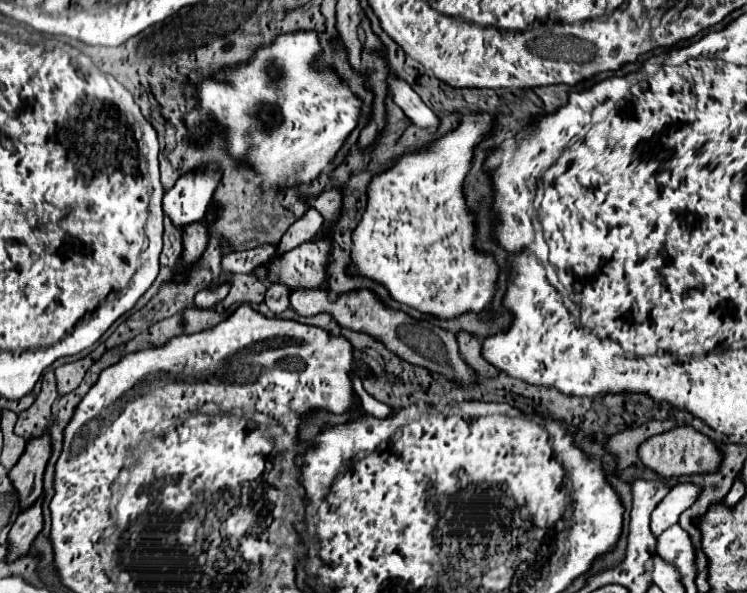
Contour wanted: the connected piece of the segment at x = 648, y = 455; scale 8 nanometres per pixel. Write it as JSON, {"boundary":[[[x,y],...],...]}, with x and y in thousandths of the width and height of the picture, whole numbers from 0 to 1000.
{"boundary":[[[909,718],[904,725],[880,732],[866,739],[855,759],[855,776],[861,779],[861,786],[866,786],[869,793],[874,793],[877,799],[882,799],[885,806],[901,806],[901,803],[925,803],[925,799],[952,799],[960,796],[965,779],[968,779],[968,766],[963,762],[960,749],[946,739],[944,732],[922,722],[922,718]]]}

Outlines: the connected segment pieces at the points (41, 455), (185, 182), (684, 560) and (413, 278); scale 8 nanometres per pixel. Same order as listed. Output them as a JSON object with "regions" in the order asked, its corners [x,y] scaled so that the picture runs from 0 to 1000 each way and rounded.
{"regions":[[[[66,735],[39,745],[25,779],[15,789],[12,809],[25,833],[28,860],[36,860],[50,847],[58,826],[58,793],[66,776]]],[[[277,283],[274,290],[245,293],[237,310],[221,324],[218,358],[229,368],[234,384],[245,388],[248,381],[272,371],[290,307],[293,300]]],[[[901,884],[880,904],[880,934],[901,954],[928,954],[930,944],[922,901],[909,884]]],[[[652,192],[622,196],[606,223],[588,233],[577,250],[539,263],[529,283],[499,300],[494,317],[494,351],[473,395],[470,462],[494,465],[518,482],[531,509],[588,536],[606,536],[625,523],[644,526],[660,506],[668,452],[657,432],[633,425],[633,374],[622,358],[622,337],[617,331],[617,307],[628,287],[633,246],[655,219],[657,199]]]]}

